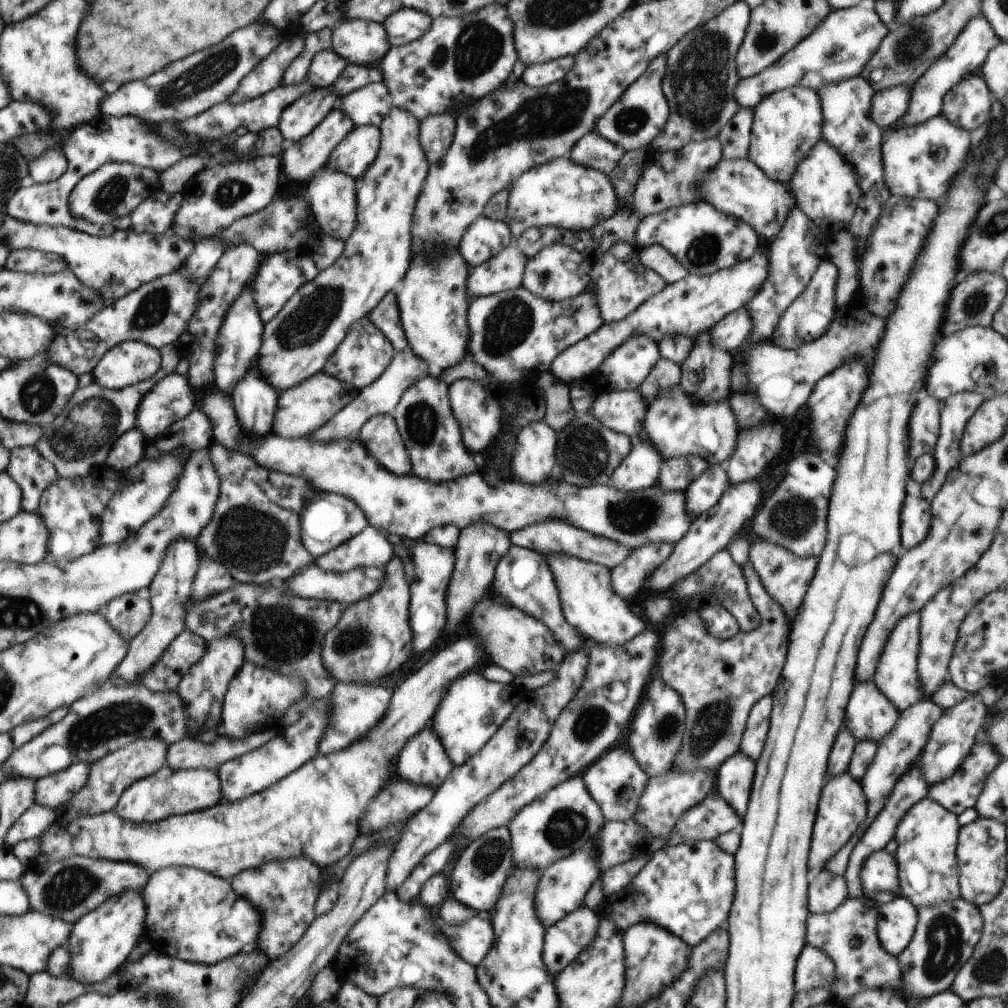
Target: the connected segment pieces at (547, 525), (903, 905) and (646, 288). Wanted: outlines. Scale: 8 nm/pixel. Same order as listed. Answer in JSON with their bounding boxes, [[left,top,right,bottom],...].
[[510,522,630,568],[877,896,917,957],[588,241,666,323]]

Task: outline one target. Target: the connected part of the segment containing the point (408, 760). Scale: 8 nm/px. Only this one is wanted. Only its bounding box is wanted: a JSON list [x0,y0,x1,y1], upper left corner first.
[395,722,453,789]

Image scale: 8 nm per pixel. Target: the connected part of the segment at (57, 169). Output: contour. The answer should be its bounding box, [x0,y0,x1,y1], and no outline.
[28,149,69,184]

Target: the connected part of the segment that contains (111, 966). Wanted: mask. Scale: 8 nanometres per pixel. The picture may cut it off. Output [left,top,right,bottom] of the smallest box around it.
[68,892,148,983]

